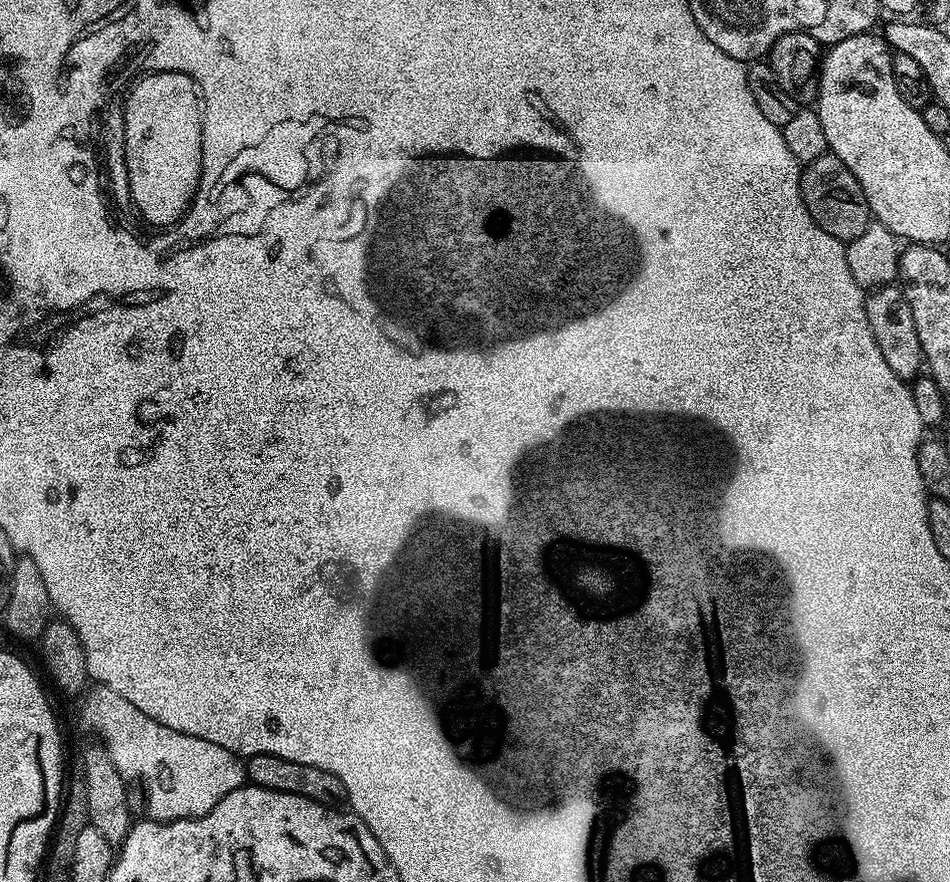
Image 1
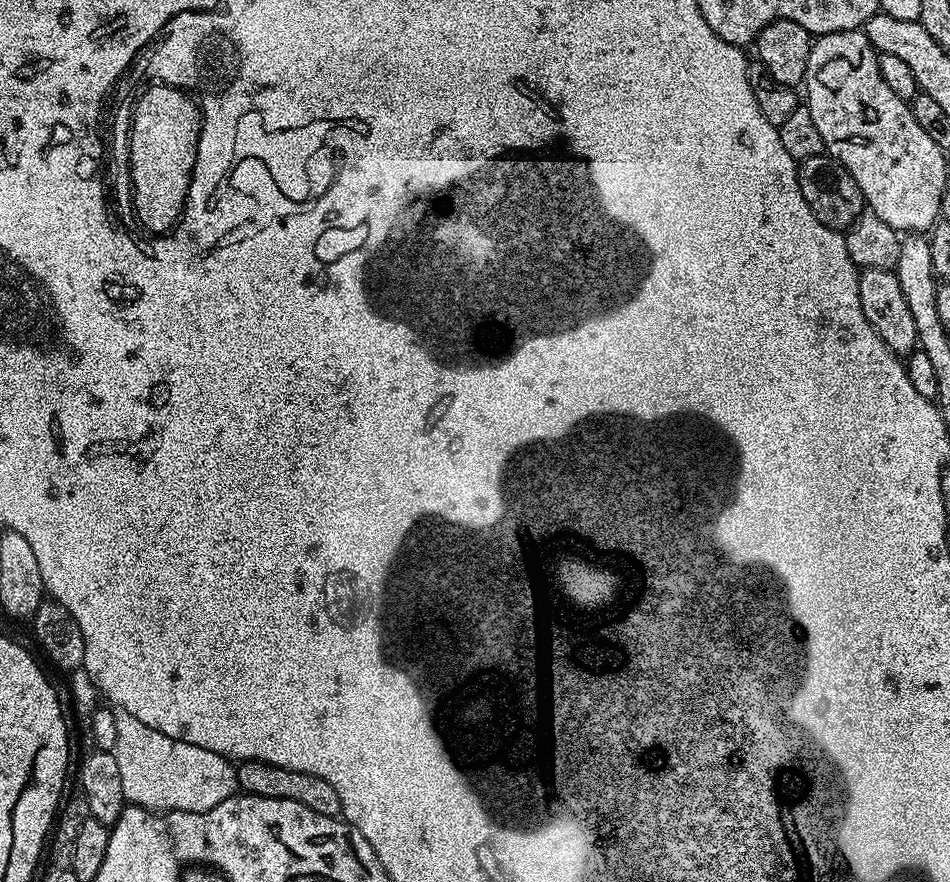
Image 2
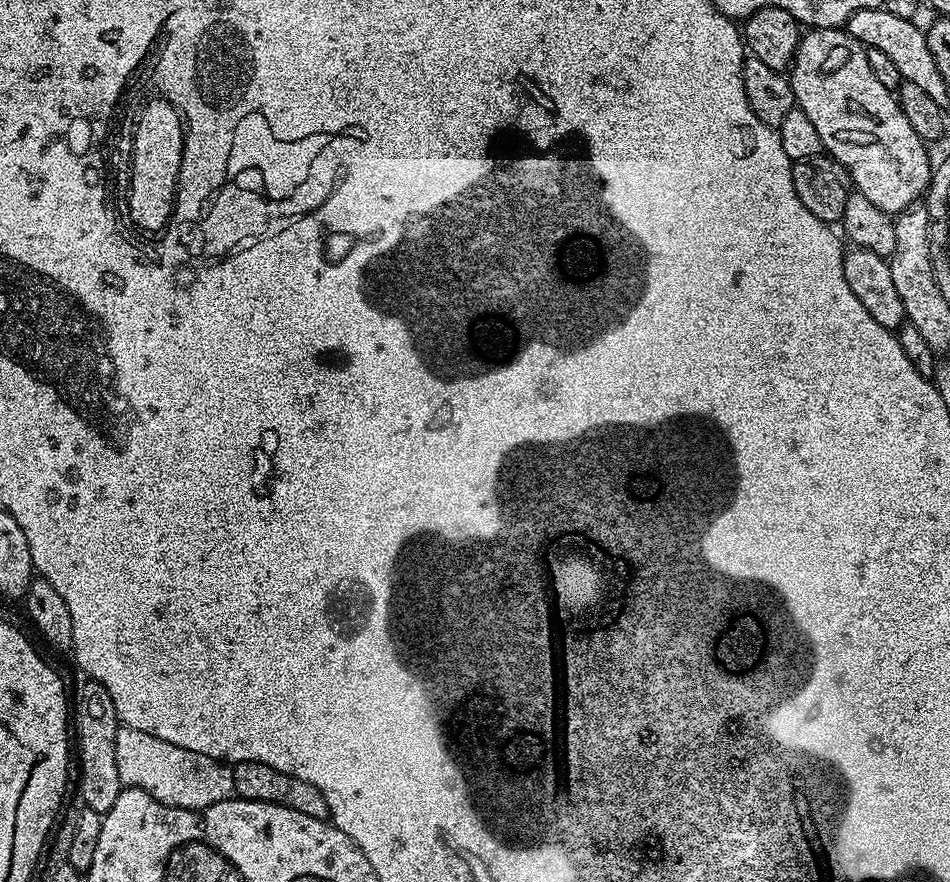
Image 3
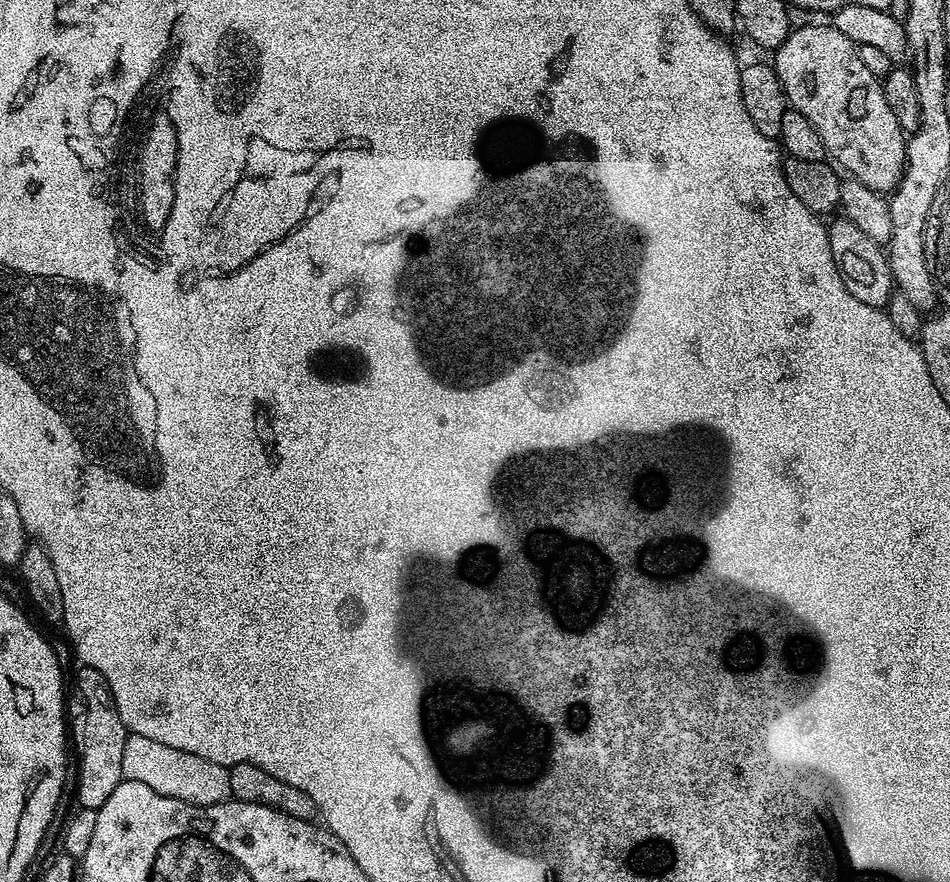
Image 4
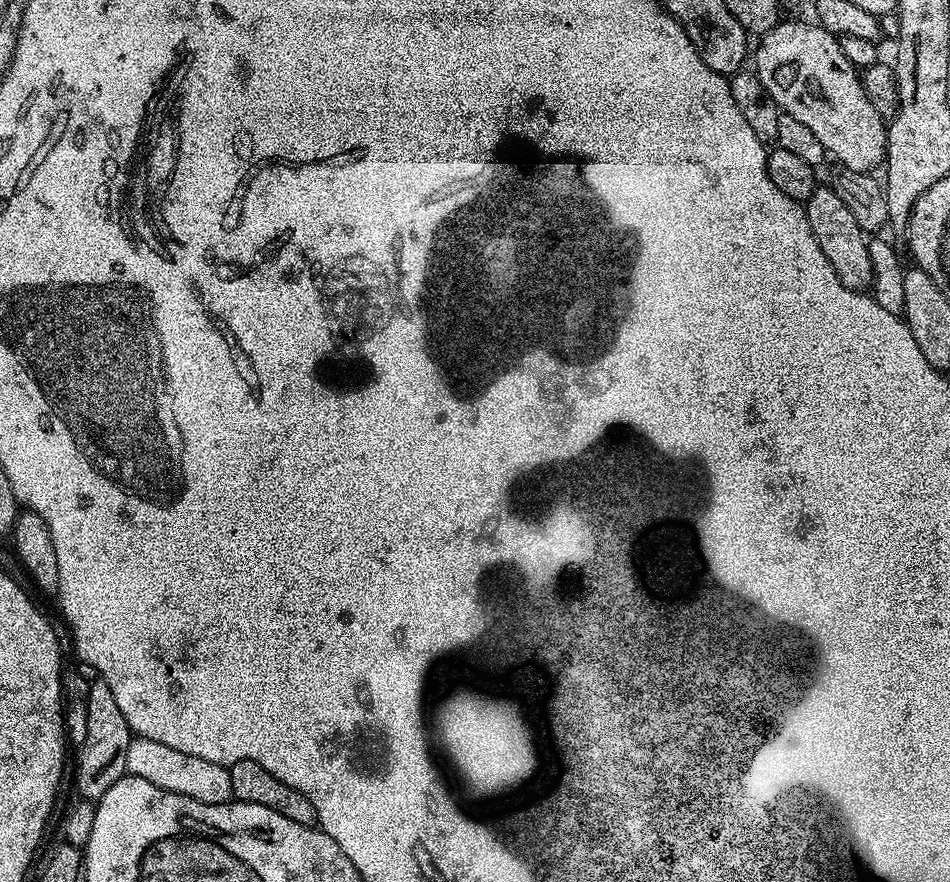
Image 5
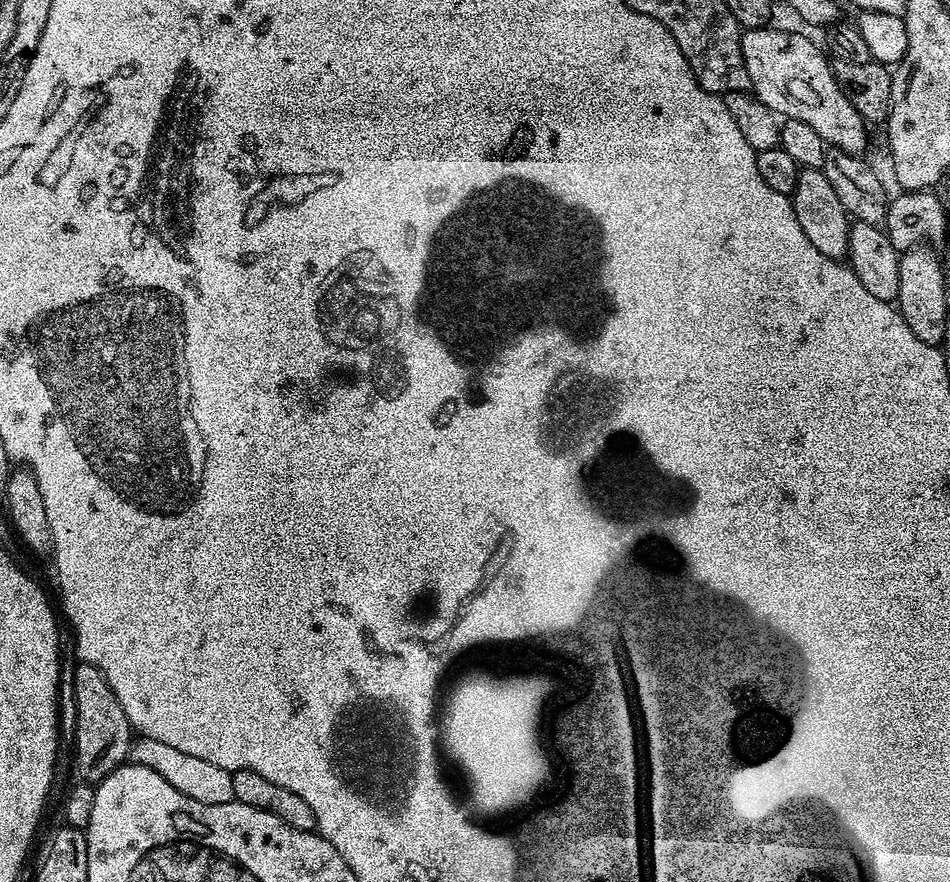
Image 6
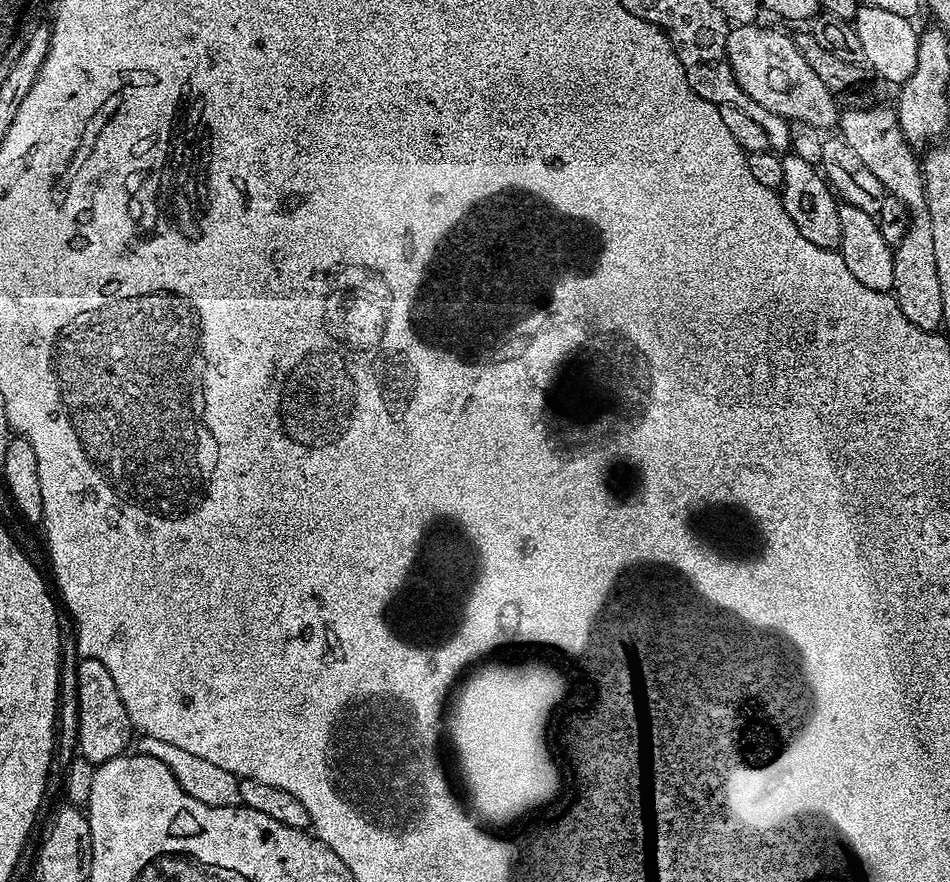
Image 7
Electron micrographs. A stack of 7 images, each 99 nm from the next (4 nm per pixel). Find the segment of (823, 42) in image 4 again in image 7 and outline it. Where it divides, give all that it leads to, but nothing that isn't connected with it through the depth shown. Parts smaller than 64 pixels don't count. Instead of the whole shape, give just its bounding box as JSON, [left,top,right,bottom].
[727,23,838,130]

